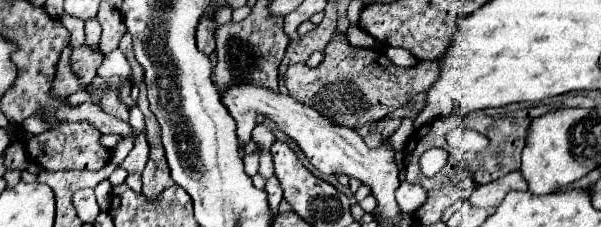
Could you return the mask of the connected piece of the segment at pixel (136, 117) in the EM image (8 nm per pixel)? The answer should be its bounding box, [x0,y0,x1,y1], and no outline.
[129,104,145,134]

